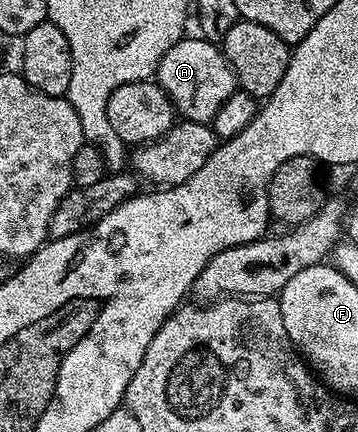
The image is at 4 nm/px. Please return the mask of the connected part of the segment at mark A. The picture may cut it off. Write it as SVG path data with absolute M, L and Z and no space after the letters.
M183 38L176 42L176 46L172 46L164 58L160 58L156 82L173 102L175 113L182 120L201 124L210 124L220 106L224 106L224 102L228 102L228 98L236 91L234 71L226 61L225 51L215 41L201 38Z

